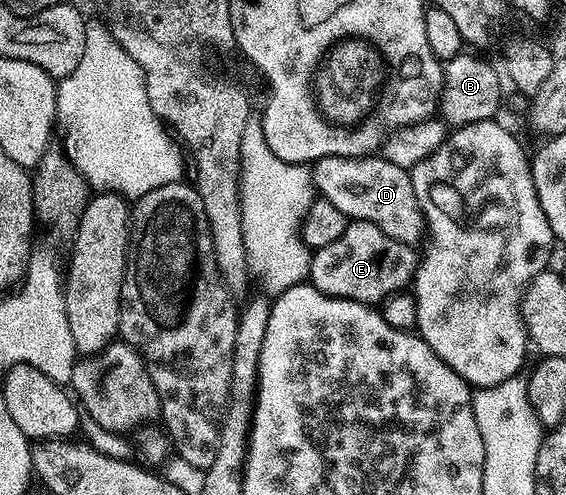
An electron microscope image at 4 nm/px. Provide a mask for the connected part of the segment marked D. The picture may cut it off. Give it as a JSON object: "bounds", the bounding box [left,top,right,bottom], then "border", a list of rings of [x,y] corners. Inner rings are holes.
{"bounds":[311,155,429,246],"border":[[[382,155],[370,156],[323,156],[314,161],[311,173],[315,181],[315,191],[320,197],[333,206],[337,206],[348,221],[364,220],[373,222],[389,238],[402,244],[419,246],[429,232],[429,224],[425,213],[417,202],[417,194],[413,190],[411,173],[401,166],[393,166],[393,162],[384,160]]]}

